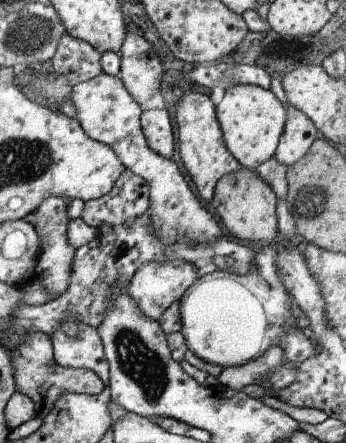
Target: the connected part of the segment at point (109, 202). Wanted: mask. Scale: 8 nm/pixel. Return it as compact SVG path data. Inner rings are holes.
M127 169L110 193L84 202L80 218L97 230L105 223L118 226L145 214L150 206L149 200L147 182Z

